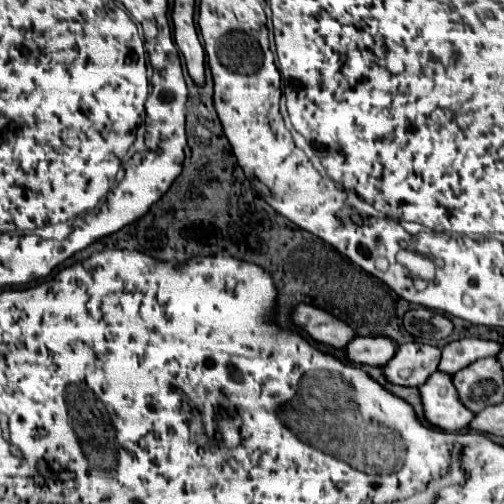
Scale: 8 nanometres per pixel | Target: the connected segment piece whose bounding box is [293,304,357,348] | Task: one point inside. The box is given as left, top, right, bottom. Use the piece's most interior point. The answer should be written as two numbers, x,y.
322,325

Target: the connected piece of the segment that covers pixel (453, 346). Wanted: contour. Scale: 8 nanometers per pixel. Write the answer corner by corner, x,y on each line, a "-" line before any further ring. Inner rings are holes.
481,338
453,340
443,348
439,370
455,374
461,368
469,366
473,360
479,360
479,358
485,358
485,356
497,356
499,352
501,352
499,342
481,340

